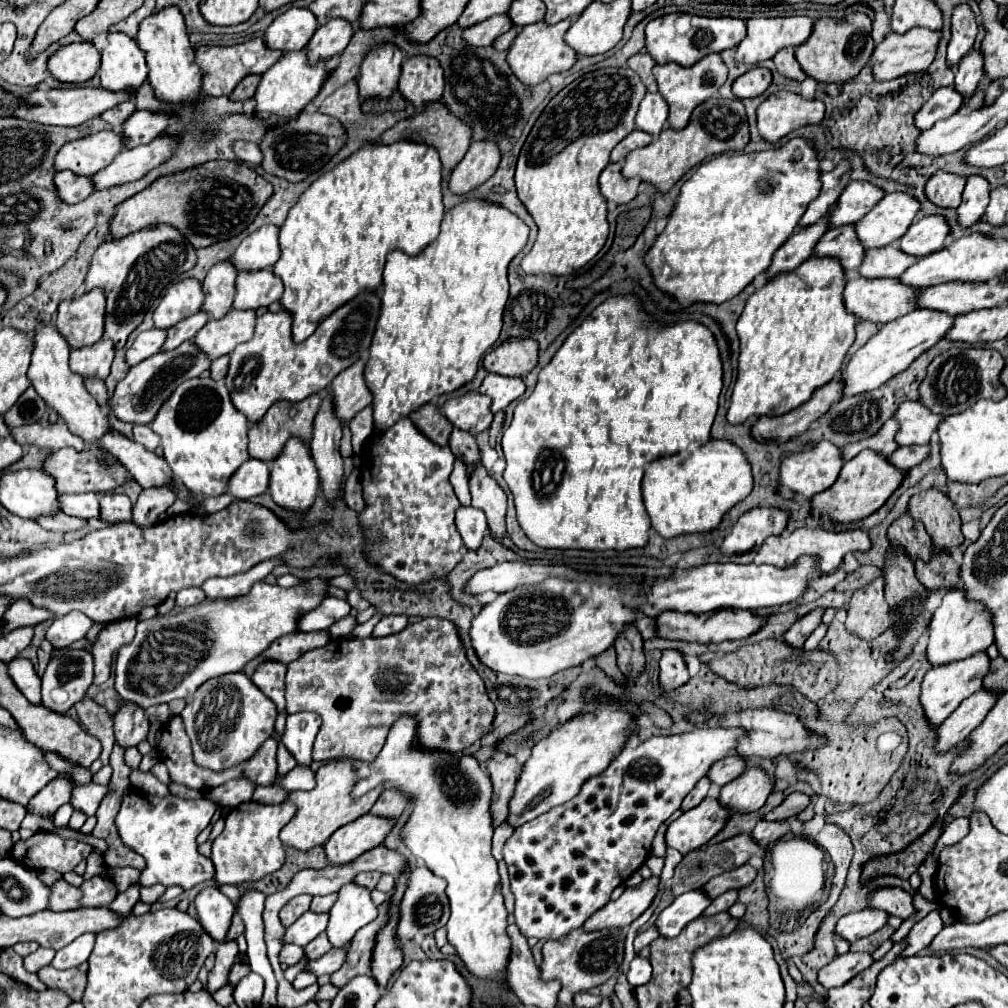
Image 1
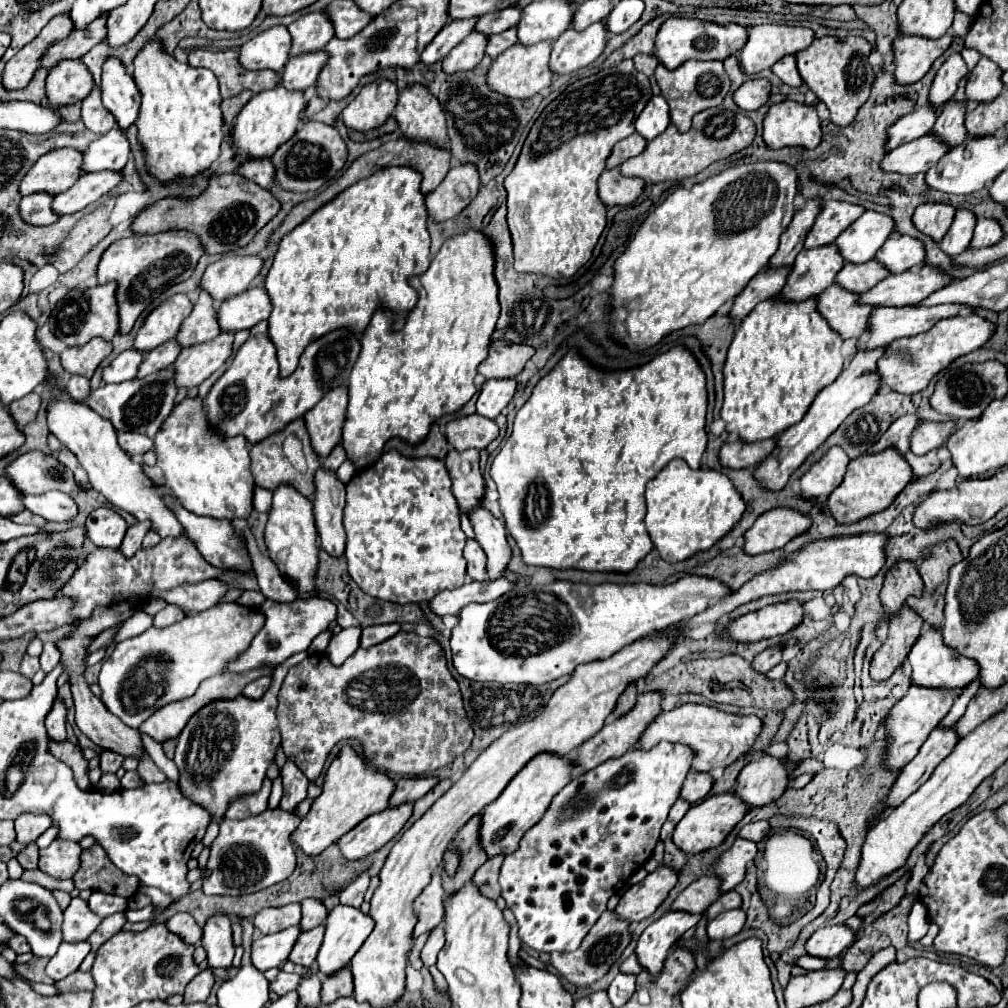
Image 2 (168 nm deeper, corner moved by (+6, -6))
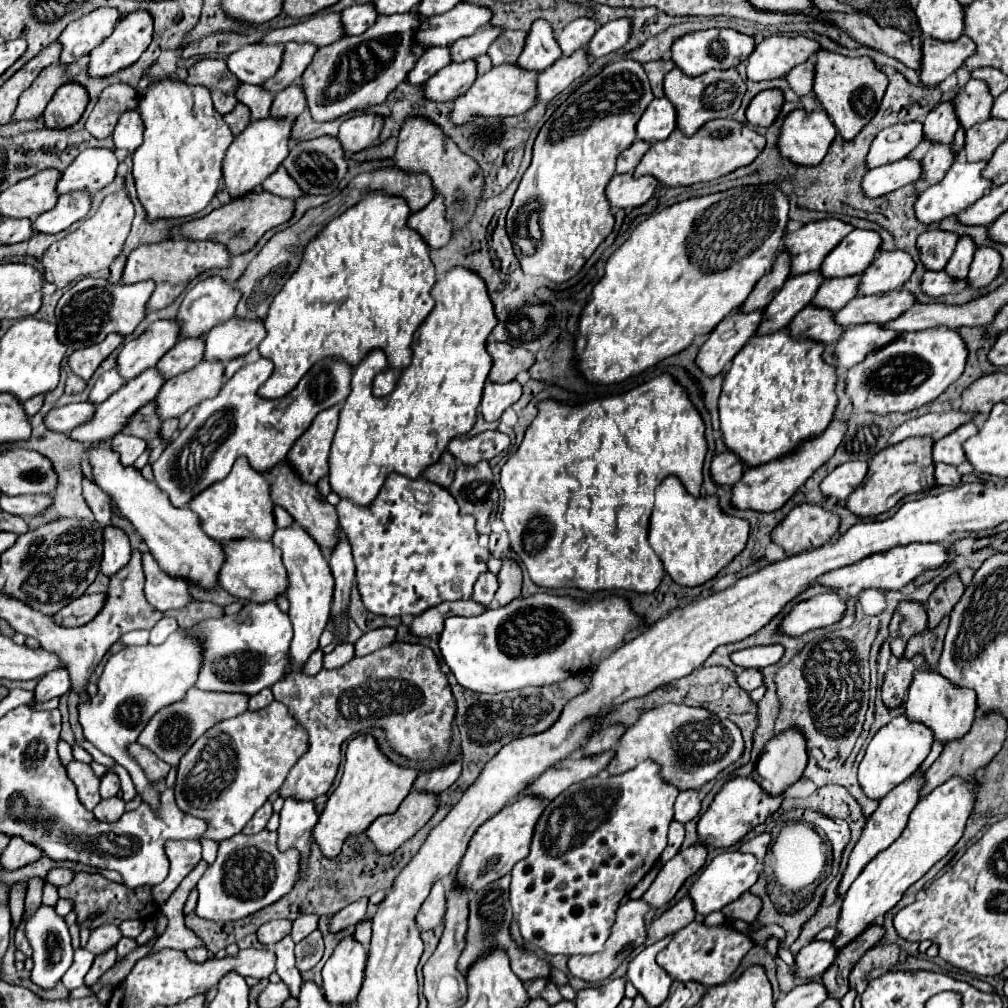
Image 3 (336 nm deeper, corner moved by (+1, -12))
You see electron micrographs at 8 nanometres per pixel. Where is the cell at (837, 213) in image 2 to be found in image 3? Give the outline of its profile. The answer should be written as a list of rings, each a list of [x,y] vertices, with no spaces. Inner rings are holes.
[[[828,218],[802,226],[784,240],[784,250],[790,254],[790,276],[818,270],[824,256],[828,256],[844,236],[854,228],[842,220]]]

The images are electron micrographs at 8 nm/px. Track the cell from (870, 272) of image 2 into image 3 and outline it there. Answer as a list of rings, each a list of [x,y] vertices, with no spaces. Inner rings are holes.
[[[860,276],[824,280],[824,282],[820,284],[816,296],[812,298],[810,306],[826,308],[826,310],[830,310],[830,312],[838,312],[844,304],[848,304],[848,300],[852,300],[852,298],[856,296],[858,282],[860,282]]]

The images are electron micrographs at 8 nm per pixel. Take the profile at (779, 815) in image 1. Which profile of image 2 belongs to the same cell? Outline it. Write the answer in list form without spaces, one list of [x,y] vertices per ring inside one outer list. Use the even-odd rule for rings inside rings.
[[[759,820],[759,822],[751,822],[751,824],[743,826],[739,836],[747,838],[747,840],[753,840],[753,842],[759,842],[769,834],[769,830],[771,830],[771,824],[767,820]]]

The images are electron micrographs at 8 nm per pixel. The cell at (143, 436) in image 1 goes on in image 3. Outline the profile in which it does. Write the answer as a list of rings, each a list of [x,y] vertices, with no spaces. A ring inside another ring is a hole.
[[[126,432],[112,436],[108,442],[110,442],[110,448],[120,454],[120,462],[124,466],[132,466],[136,462],[136,458],[146,450],[146,440],[126,434]]]

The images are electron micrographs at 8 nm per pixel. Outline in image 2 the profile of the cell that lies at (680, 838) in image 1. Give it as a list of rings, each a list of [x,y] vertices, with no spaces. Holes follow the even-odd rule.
[[[731,792],[719,794],[719,796],[709,796],[709,798],[701,800],[699,804],[693,804],[689,808],[689,812],[683,816],[683,820],[675,826],[673,844],[679,850],[683,850],[685,854],[697,854],[697,852],[715,848],[725,840],[725,836],[733,830],[733,826],[747,814],[747,810],[749,808],[741,800],[737,800],[737,796]]]

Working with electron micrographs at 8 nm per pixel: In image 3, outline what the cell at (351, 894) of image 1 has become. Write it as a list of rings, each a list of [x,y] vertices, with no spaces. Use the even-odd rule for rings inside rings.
[[[354,938],[342,940],[322,968],[324,998],[332,1006],[354,1004],[364,980],[366,950]]]

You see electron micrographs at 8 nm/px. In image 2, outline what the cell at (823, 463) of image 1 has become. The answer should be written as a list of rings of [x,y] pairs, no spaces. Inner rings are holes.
[[[839,446],[829,448],[829,452],[801,476],[801,494],[805,498],[829,496],[841,484],[847,464],[849,456]]]

